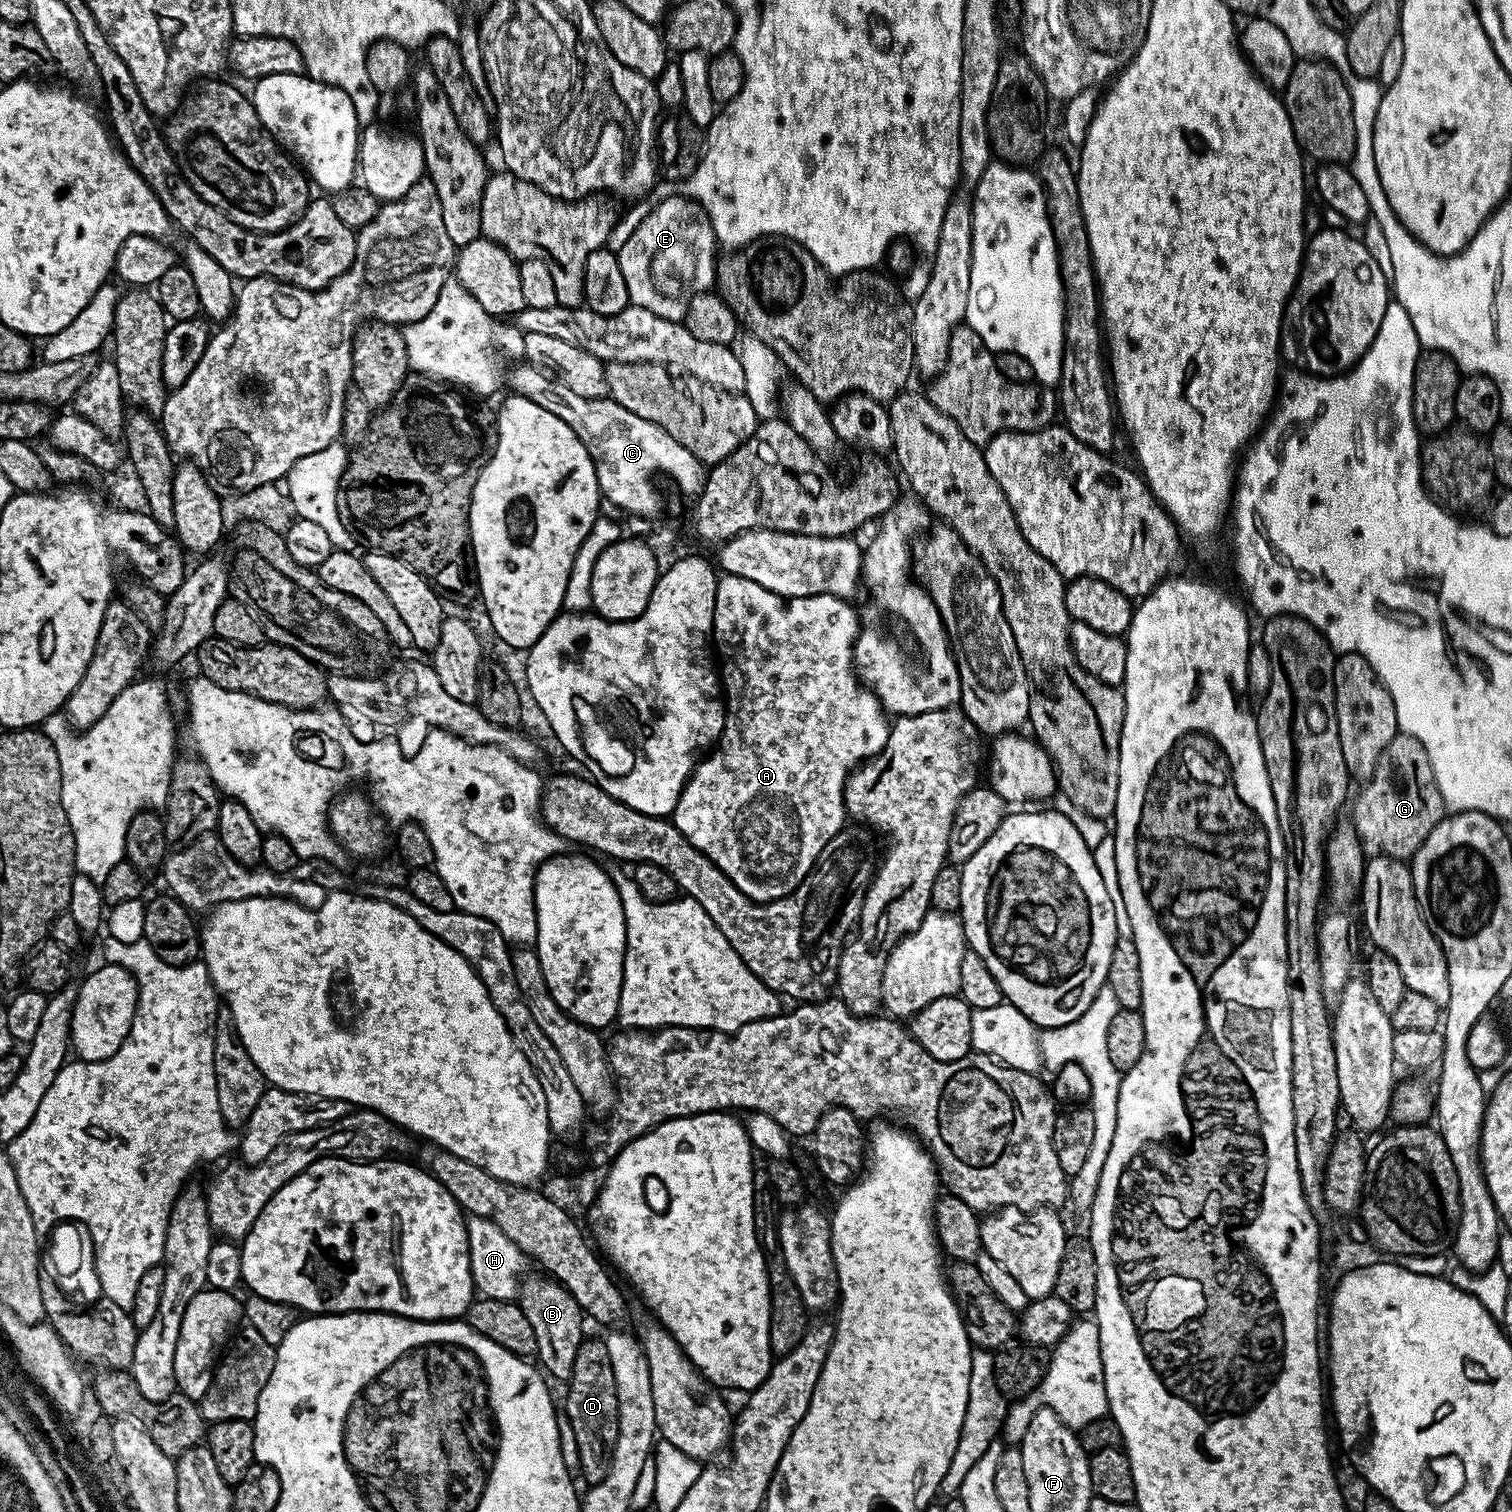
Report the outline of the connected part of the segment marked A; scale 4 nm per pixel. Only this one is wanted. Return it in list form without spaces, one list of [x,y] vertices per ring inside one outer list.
[[[724,574],[716,581],[712,640],[715,655],[719,659],[720,656],[724,659],[724,668],[722,664],[722,695],[726,701],[724,729],[715,747],[692,769],[692,776],[686,782],[670,819],[676,829],[695,848],[706,854],[706,858],[710,858],[710,862],[714,862],[714,866],[718,866],[718,870],[722,870],[722,874],[726,874],[726,878],[730,878],[730,882],[734,882],[734,886],[738,886],[738,890],[746,894],[746,898],[758,904],[769,904],[772,900],[790,896],[803,880],[812,875],[816,859],[822,854],[826,842],[830,842],[830,838],[837,836],[845,827],[844,783],[864,761],[876,756],[888,741],[889,717],[884,707],[880,705],[879,698],[870,689],[861,685],[852,662],[852,647],[856,645],[856,635],[860,633],[860,617],[857,609],[855,607],[852,609],[852,606],[849,601],[830,594],[806,598],[779,596],[766,590],[766,586],[758,586],[758,582],[750,582],[750,578]]]

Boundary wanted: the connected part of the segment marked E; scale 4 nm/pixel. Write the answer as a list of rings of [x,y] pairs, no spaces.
[[[684,194],[679,195],[666,197],[653,212],[646,213],[644,221],[625,238],[624,245],[618,248],[622,274],[626,278],[626,290],[630,290],[631,303],[642,310],[650,310],[650,314],[658,314],[658,318],[677,322],[683,321],[690,298],[715,285],[718,259],[714,226],[710,226],[706,210],[698,201]]]

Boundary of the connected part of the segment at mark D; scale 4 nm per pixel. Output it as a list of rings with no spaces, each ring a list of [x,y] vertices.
[[[592,1338],[585,1339],[584,1343],[580,1345],[578,1350],[578,1358],[574,1358],[574,1370],[572,1371],[572,1377],[566,1381],[566,1388],[568,1388],[568,1397],[565,1398],[564,1404],[562,1400],[562,1412],[563,1415],[568,1417],[570,1426],[574,1426],[574,1438],[578,1438],[578,1458],[580,1459],[580,1476],[583,1479],[588,1479],[589,1485],[602,1482],[602,1478],[608,1473],[608,1462],[612,1459],[612,1451],[614,1450],[614,1442],[616,1441],[616,1435],[618,1434],[618,1390],[614,1390],[614,1369],[610,1367],[610,1353],[606,1350],[603,1339]]]

